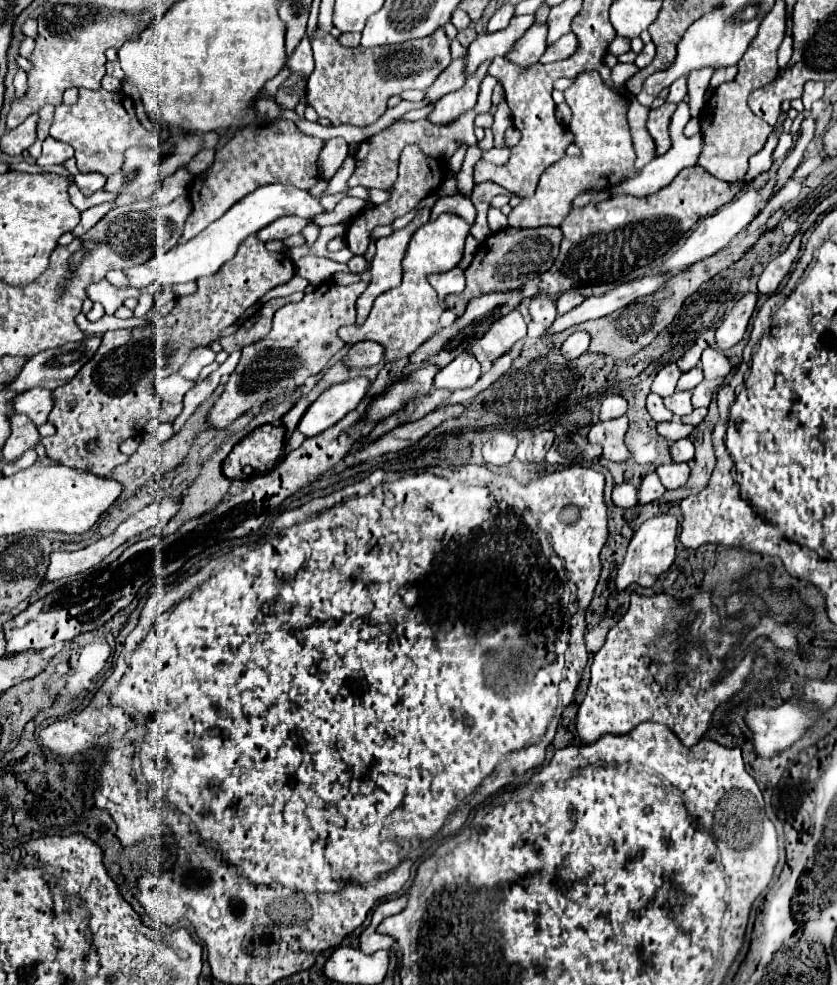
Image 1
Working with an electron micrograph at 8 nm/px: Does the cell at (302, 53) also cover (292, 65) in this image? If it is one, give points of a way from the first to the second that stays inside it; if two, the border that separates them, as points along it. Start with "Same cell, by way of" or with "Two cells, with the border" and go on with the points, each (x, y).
Same cell, by way of (296, 59)

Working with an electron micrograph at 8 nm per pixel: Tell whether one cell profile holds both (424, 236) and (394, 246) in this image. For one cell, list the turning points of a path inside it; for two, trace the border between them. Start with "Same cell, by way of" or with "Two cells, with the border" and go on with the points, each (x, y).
Two cells, with the border (366, 321), (373, 308), (375, 299), (379, 295), (401, 286), (404, 273), (402, 262), (409, 241), (413, 233), (430, 220)

